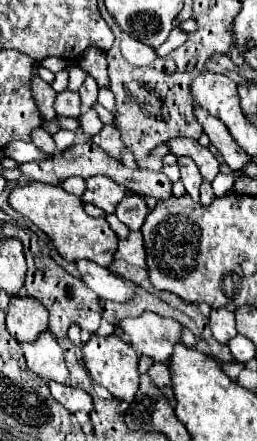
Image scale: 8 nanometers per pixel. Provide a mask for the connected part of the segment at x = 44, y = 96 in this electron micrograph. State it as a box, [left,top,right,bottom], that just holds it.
[31,65,55,121]

